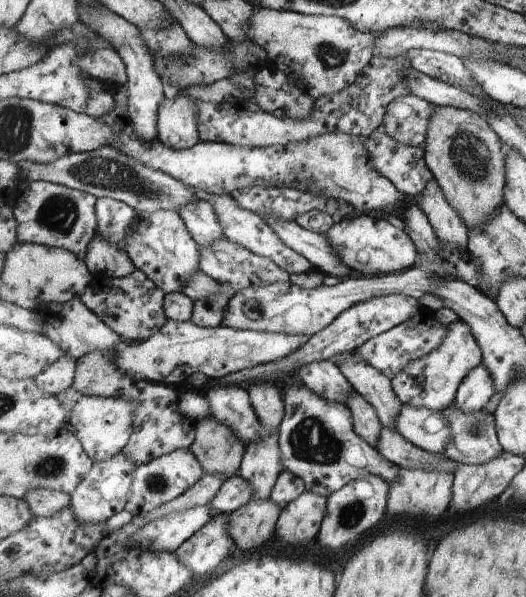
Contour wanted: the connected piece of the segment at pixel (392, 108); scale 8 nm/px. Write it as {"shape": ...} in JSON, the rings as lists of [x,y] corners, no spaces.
{"shape":[[[414,94],[397,97],[389,105],[387,115],[385,115],[385,123],[380,129],[385,129],[385,133],[389,133],[391,137],[403,145],[425,146],[429,121],[431,121],[431,115],[435,113],[435,108],[433,103]]]}

